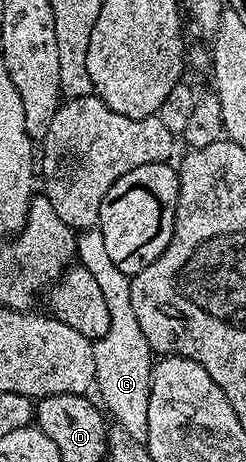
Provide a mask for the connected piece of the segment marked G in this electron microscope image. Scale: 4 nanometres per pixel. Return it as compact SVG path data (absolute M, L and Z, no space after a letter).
M98 229L78 232L77 259L89 273L93 273L93 281L101 285L101 293L108 309L107 332L93 343L98 359L97 391L99 387L99 395L104 403L102 406L109 415L111 410L110 418L123 427L129 437L146 440L153 352L139 324L140 312L135 311L135 299L131 296L132 280L125 273L121 273L121 269L117 269L113 261L109 261L105 237Z

